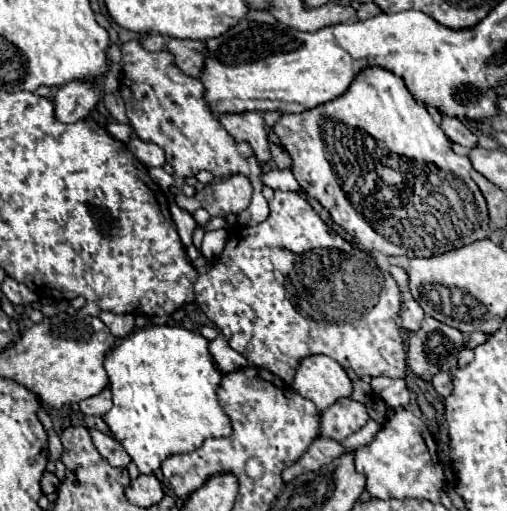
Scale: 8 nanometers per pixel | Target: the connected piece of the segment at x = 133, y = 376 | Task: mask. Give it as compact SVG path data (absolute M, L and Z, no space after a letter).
M170 325L134 329L106 355L104 367L110 377L114 399L114 407L104 415L104 421L108 423L112 437L122 443L126 453L138 465L140 473L154 473L166 457L174 453L190 453L196 447L202 447L204 439L230 435L232 421L218 401L218 387L224 373L218 369L208 351L208 339L200 333Z

